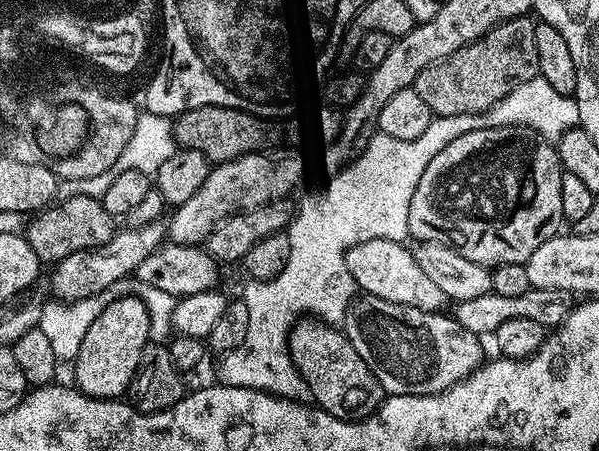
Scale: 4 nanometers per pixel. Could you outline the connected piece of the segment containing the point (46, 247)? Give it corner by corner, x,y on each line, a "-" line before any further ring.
84,195
62,198
53,206
41,209
29,221
28,239
32,250
36,250
36,258
43,265
53,266
59,264
64,258
68,258
68,254
89,252
90,249
104,246
114,236
116,231
114,222
116,222
116,216
105,208
101,199

